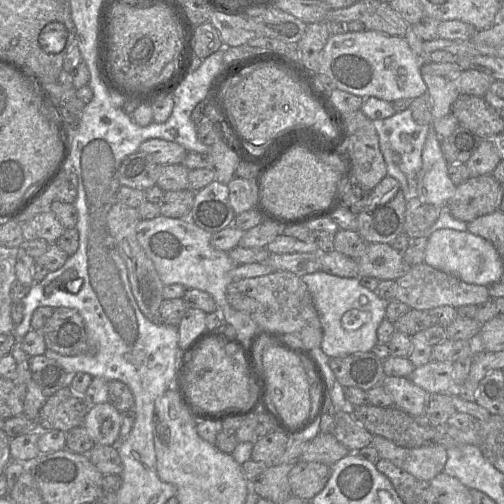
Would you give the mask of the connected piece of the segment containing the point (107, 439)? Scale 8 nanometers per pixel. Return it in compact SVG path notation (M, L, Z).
M109 401L91 405L83 426L96 445L117 446L121 427L121 412Z

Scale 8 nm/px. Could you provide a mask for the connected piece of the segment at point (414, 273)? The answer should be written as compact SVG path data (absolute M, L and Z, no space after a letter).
M425 263L411 266L404 276L395 281L395 295L393 297L393 300L406 304L410 309L421 311L429 311L441 306L457 309L464 305L479 305L489 299L487 286L465 283Z

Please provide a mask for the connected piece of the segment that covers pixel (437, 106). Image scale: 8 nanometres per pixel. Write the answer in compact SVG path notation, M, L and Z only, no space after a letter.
M422 74L433 102L433 121L451 113L452 104L455 102L459 93L452 80L445 77Z

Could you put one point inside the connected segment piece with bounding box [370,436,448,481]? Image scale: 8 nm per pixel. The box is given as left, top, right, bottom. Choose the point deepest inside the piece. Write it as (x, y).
(424, 463)

